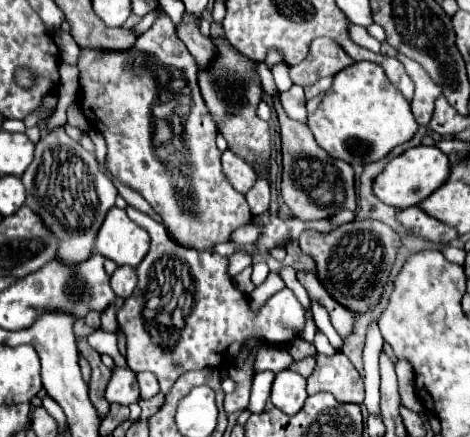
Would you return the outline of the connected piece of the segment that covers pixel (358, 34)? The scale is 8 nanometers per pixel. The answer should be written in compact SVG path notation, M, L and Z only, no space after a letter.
M350 25L348 31L350 31L350 39L352 39L354 43L358 43L358 45L362 45L362 47L374 51L374 53L380 51L380 41L376 41L374 37L370 37L364 27L360 27L360 25Z

